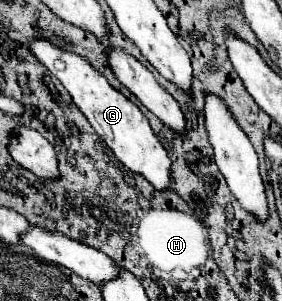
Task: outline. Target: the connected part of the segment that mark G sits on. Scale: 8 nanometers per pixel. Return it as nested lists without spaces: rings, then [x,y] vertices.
[[[31,38],[29,50],[67,88],[73,102],[79,106],[79,110],[85,114],[85,118],[91,122],[103,142],[113,150],[115,158],[131,172],[145,176],[155,186],[155,190],[165,190],[171,182],[171,160],[159,138],[153,134],[149,120],[143,116],[139,106],[135,106],[127,96],[123,96],[115,86],[111,86],[107,78],[87,62],[87,58],[65,52],[63,48],[47,42],[45,38]]]

